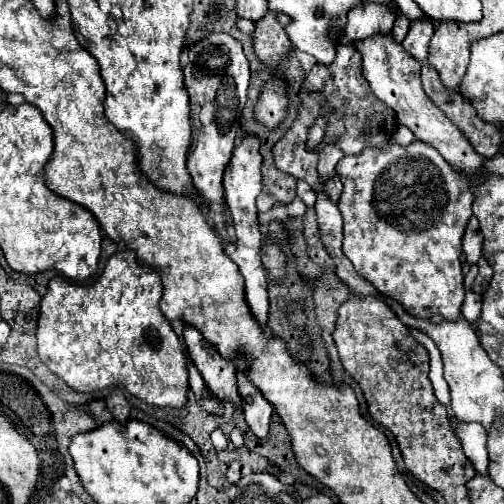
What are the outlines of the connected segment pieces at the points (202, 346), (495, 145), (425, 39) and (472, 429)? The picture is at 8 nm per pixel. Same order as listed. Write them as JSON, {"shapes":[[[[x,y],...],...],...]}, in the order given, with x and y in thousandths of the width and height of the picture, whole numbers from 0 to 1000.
{"shapes":[[[[365,645],[365,681],[377,716],[401,740],[413,772],[437,796],[476,804],[476,780],[468,764],[468,724],[437,708],[433,692],[425,692],[425,685],[417,685],[401,669],[401,661],[393,661],[393,653],[385,653],[381,645]]],[[[845,121],[837,125],[837,177],[857,196],[857,204],[873,212],[877,224],[921,264],[948,308],[976,315],[992,300],[996,260],[956,240],[940,224],[940,212],[925,196],[917,196],[909,181],[885,177],[869,157],[869,145]]],[[[833,34],[813,46],[813,62],[802,73],[798,89],[810,105],[817,105],[829,121],[841,121],[849,113],[849,85],[861,65],[861,42],[853,34]]],[[[893,827],[893,839],[897,839],[901,859],[913,867],[921,903],[929,907],[929,915],[937,915],[944,938],[964,942],[968,938],[968,899],[964,899],[968,859],[964,851],[944,839],[917,839],[905,827]]]]}

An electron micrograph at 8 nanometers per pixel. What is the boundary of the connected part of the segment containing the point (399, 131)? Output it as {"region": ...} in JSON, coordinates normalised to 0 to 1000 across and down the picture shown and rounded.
{"region":[[[790,246],[778,274],[794,288],[812,288],[819,280],[819,264],[804,256],[802,248]]]}

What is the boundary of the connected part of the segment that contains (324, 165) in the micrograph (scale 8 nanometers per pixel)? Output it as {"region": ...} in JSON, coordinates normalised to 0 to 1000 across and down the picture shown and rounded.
{"region":[[[647,288],[635,304],[635,319],[631,319],[631,343],[635,343],[635,359],[651,359],[655,351],[667,347],[667,323],[683,312],[683,304],[675,296],[667,296],[663,288]]]}

